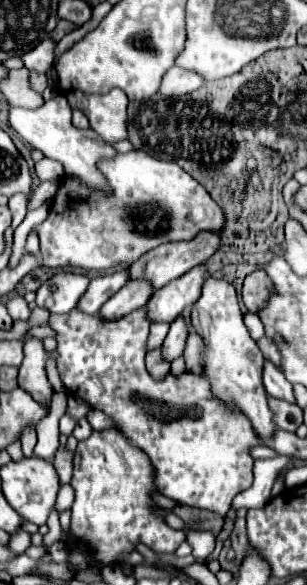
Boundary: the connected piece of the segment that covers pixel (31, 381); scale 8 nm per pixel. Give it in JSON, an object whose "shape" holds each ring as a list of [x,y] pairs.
{"shape":[[[28,339],[24,343],[24,361],[18,373],[18,387],[26,389],[34,397],[34,401],[38,401],[46,411],[50,411],[52,387],[44,371],[46,359],[48,359],[48,353],[44,351],[42,341]]]}

